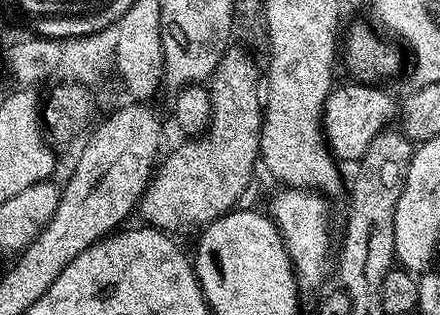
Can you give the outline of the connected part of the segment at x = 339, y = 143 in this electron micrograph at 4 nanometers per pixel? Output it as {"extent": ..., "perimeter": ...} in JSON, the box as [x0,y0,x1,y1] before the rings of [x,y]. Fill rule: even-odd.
{"extent":[322,80,396,164],"perimeter":[[[355,80],[349,83],[349,86],[337,85],[329,94],[324,105],[322,131],[333,158],[341,163],[356,164],[366,148],[370,148],[370,140],[374,140],[374,136],[378,136],[378,132],[385,130],[391,123],[388,121],[396,114],[396,102],[386,91],[380,90],[384,88],[379,85]]]}

